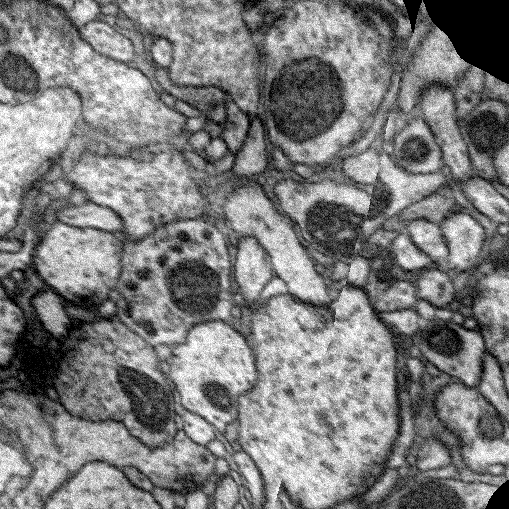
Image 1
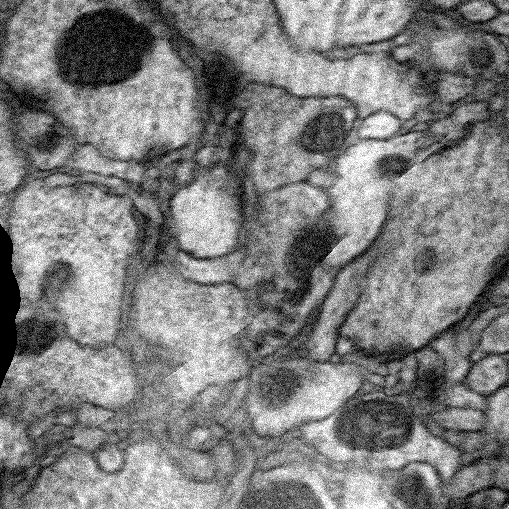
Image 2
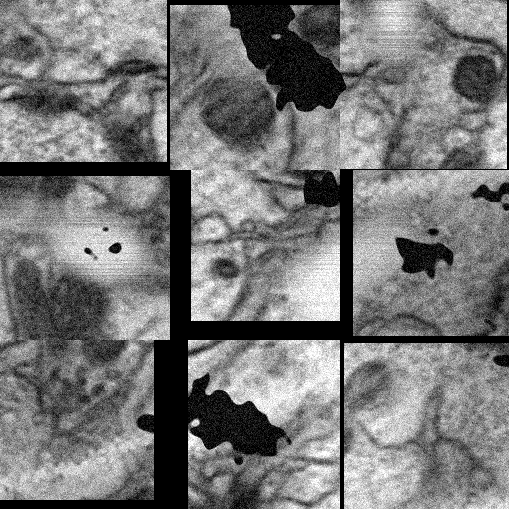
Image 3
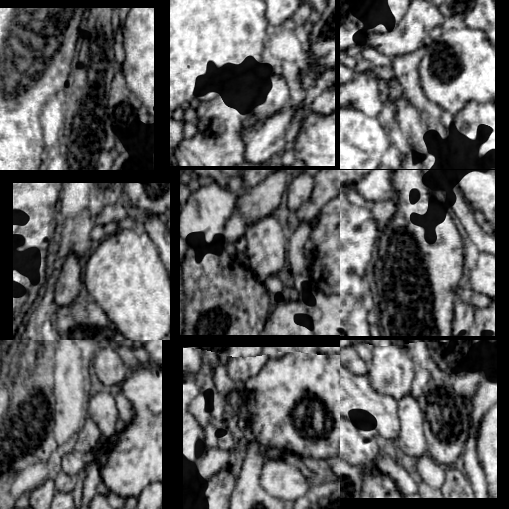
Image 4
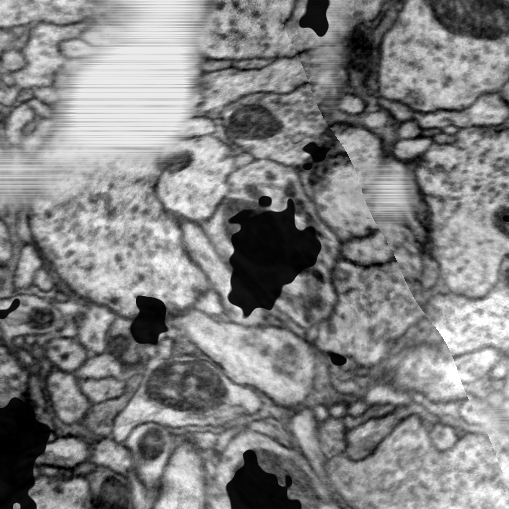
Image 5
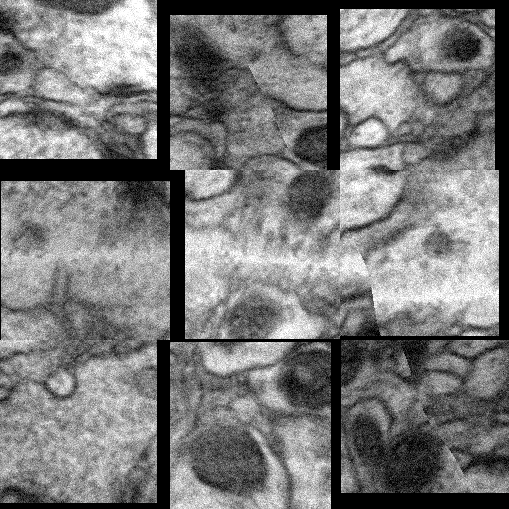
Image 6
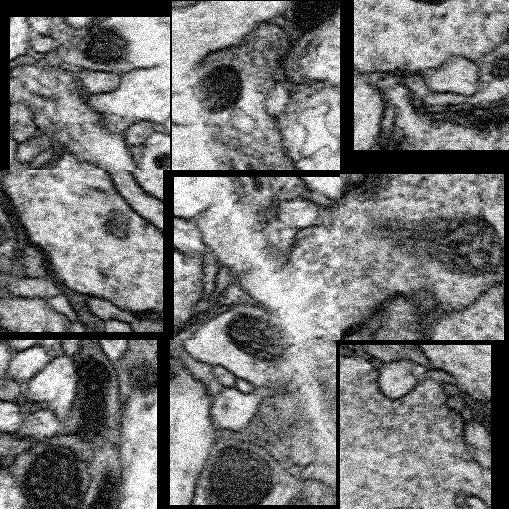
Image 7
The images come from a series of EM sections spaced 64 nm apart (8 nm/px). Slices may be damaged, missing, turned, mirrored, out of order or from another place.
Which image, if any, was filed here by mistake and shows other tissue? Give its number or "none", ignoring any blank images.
4

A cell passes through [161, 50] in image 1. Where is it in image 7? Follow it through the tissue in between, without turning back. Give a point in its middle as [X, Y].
[396, 380]

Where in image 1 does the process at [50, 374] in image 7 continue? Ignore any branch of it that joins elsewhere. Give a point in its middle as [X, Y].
[426, 234]

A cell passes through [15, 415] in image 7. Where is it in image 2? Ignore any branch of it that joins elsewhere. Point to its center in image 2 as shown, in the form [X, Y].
[478, 475]

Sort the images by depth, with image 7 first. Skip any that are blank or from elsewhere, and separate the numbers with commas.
7, 3, 6, 2, 5, 1

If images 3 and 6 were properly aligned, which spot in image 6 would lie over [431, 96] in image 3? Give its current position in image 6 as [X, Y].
[255, 133]

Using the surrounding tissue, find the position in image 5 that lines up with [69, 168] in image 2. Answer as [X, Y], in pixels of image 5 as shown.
[503, 116]

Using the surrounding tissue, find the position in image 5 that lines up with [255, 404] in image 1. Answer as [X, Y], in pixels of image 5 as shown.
[150, 183]

